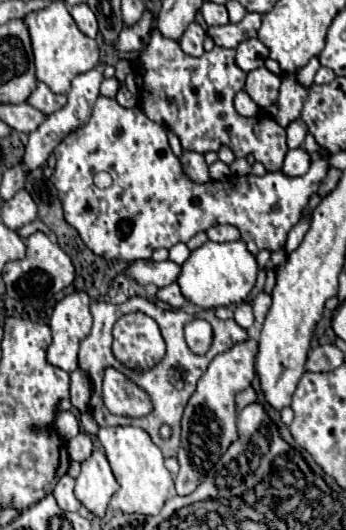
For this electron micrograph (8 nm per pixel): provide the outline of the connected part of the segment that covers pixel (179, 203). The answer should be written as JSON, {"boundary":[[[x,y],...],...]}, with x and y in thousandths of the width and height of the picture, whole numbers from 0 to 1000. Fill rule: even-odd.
{"boundary":[[[286,183],[269,217],[257,232],[211,251],[199,251],[159,281],[153,292],[165,300],[159,323],[153,323],[153,349],[171,360],[171,379],[182,387],[188,417],[223,432],[240,458],[275,477],[303,489],[344,489],[344,492],[402,492],[402,489],[436,489],[442,470],[454,466],[500,466],[506,458],[540,458],[564,440],[598,436],[616,425],[662,421],[691,432],[720,477],[743,481],[760,470],[801,474],[818,466],[829,440],[870,409],[870,398],[882,394],[893,368],[916,360],[928,338],[945,330],[951,304],[945,300],[910,300],[899,308],[899,319],[876,334],[829,334],[812,323],[766,326],[760,334],[743,330],[708,330],[708,334],[673,334],[668,342],[610,342],[604,349],[569,349],[558,345],[523,319],[517,300],[500,292],[477,243],[425,225],[425,217],[402,206],[361,206],[332,187]],[[286,323],[309,323],[327,334],[327,349],[315,357],[280,357],[269,345],[269,330]]]}

